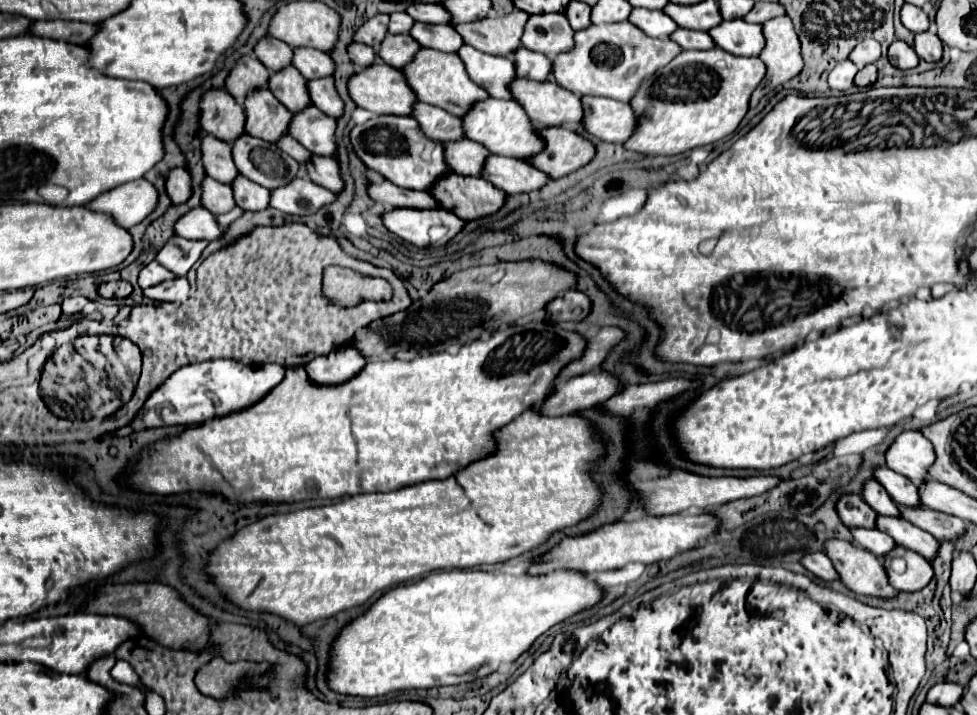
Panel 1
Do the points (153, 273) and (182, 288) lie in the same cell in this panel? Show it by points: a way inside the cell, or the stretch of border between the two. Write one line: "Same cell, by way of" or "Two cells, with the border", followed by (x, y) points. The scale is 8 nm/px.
Two cells, with the border (152, 287), (153, 285), (161, 284), (165, 281), (175, 280), (179, 277)

